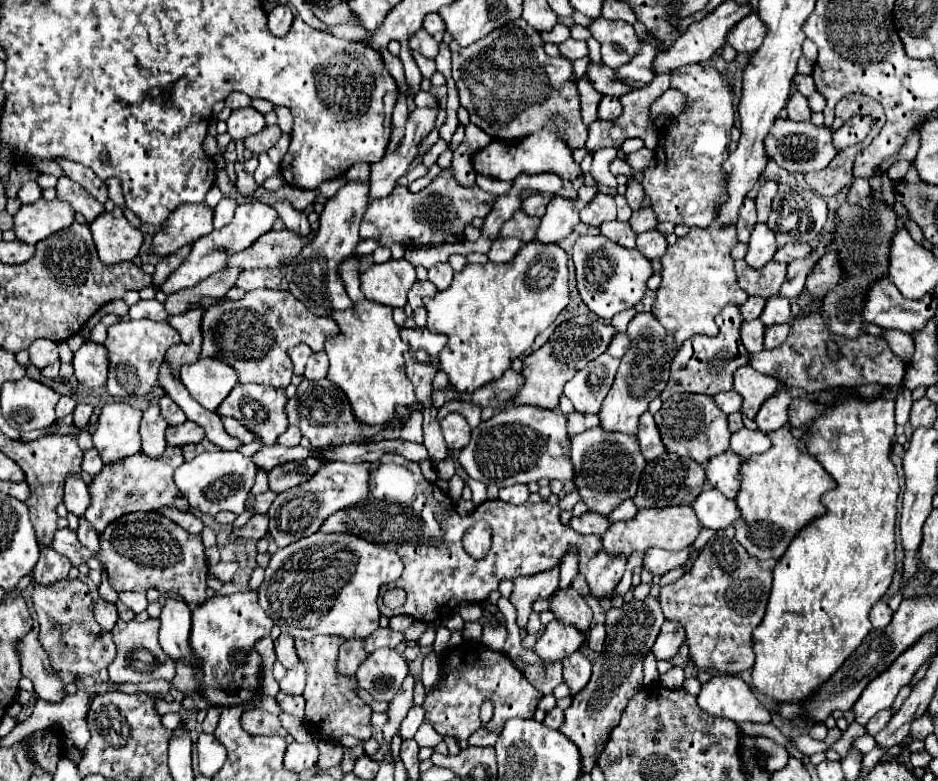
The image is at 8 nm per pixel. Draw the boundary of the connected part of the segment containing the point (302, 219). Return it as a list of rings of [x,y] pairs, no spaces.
[[[282,201],[280,205],[274,205],[274,209],[278,211],[278,217],[284,221],[284,227],[296,235],[310,235],[310,223],[306,219],[304,211],[296,211],[292,205],[288,205],[288,201]]]

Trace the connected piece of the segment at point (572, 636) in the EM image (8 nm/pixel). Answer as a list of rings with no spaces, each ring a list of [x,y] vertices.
[[[554,619],[544,627],[544,633],[532,651],[540,655],[544,661],[562,661],[564,657],[578,651],[582,641],[584,641],[582,631]]]

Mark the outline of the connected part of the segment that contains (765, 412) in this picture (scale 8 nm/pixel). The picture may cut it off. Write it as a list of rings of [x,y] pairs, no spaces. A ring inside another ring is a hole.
[[[778,389],[774,395],[770,395],[762,403],[762,407],[754,419],[758,423],[758,429],[764,433],[780,429],[788,421],[790,403],[792,403],[792,397],[788,395],[786,389]]]

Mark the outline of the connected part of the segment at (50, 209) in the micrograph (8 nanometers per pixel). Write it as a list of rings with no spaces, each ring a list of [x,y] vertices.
[[[38,199],[32,205],[22,205],[14,215],[14,233],[20,241],[36,245],[52,233],[74,223],[74,209],[64,201]]]

